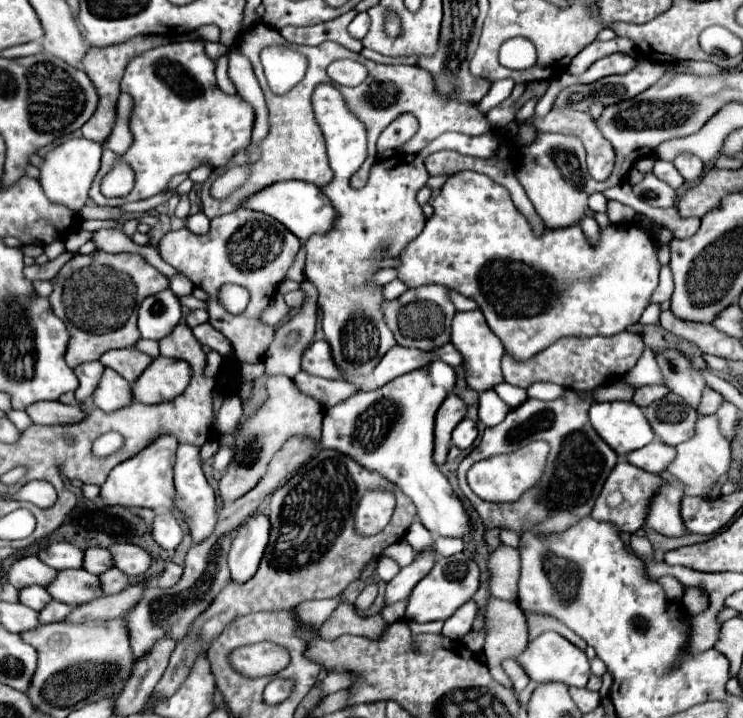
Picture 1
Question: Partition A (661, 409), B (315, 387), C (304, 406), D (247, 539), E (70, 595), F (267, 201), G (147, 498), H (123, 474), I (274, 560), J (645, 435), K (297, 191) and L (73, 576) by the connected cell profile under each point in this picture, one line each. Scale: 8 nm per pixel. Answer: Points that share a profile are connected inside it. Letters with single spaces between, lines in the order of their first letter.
A
B
C
D
E L
F K
G H
I
J

